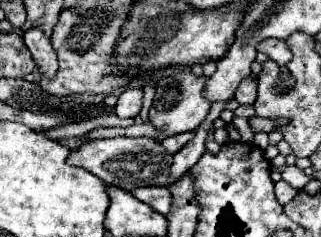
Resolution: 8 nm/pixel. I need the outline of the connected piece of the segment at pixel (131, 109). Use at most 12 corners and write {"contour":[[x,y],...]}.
{"contour":[[126,88],[118,96],[116,114],[134,118],[142,108],[144,92]]}

